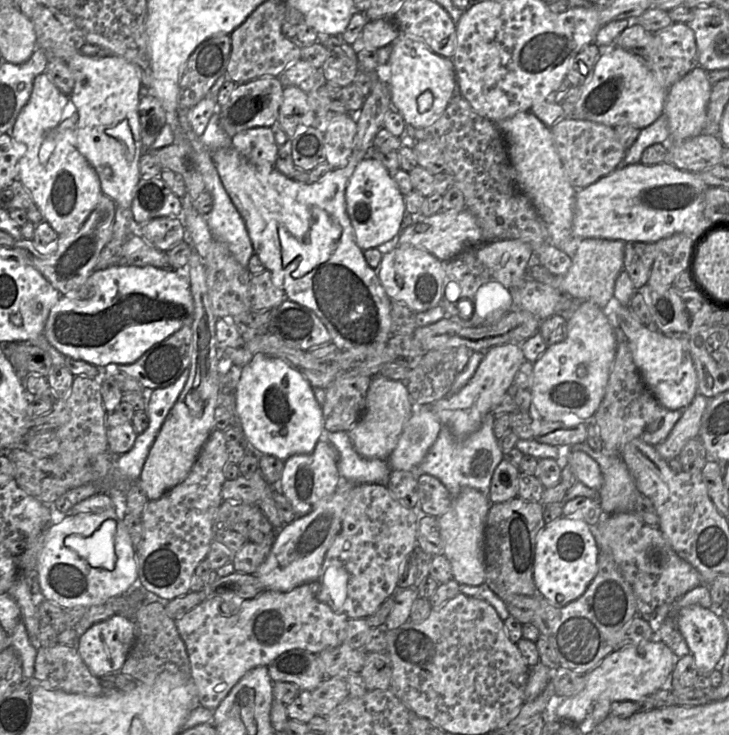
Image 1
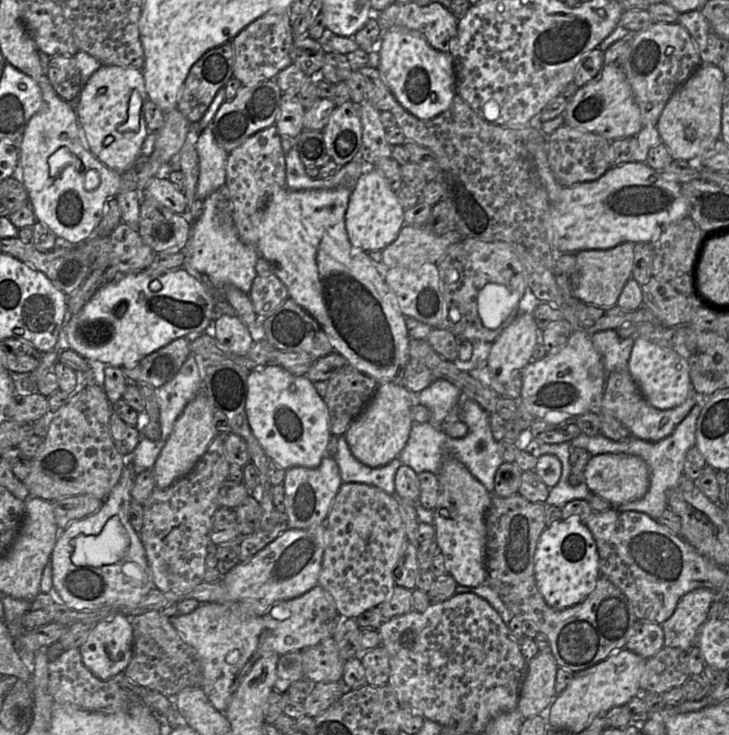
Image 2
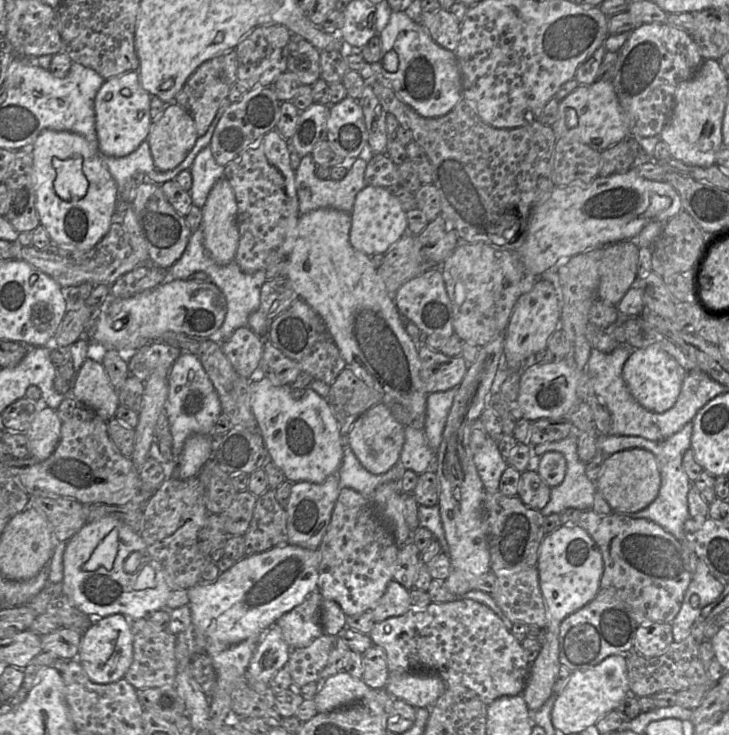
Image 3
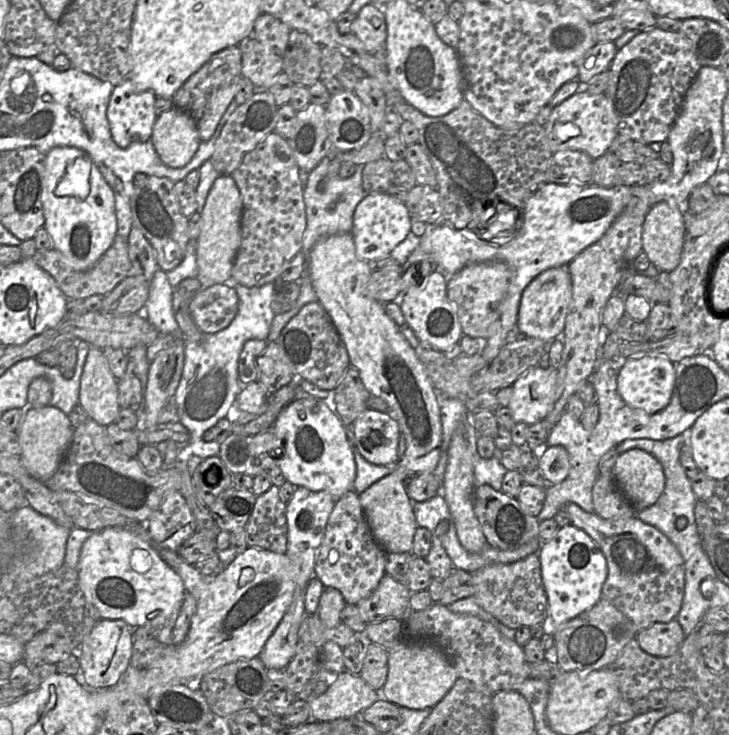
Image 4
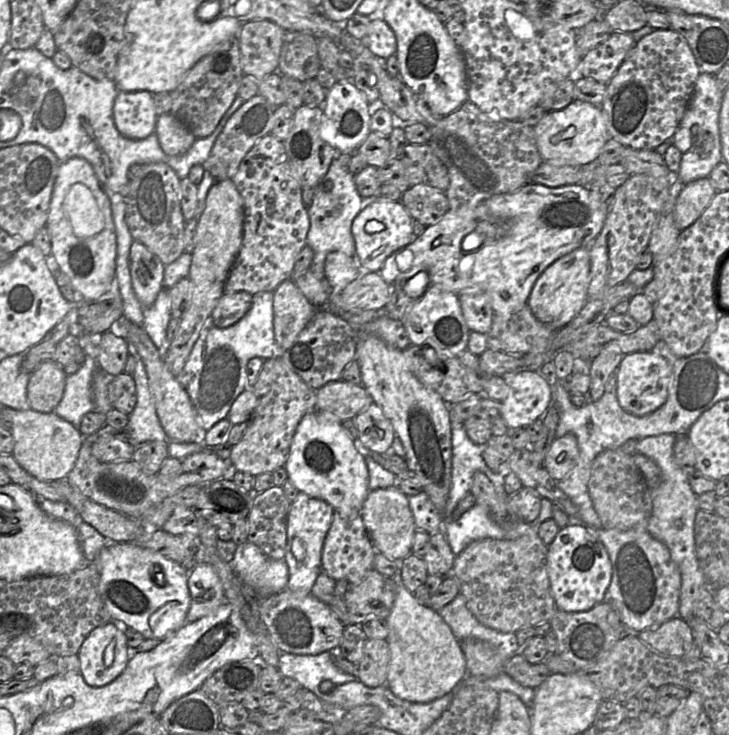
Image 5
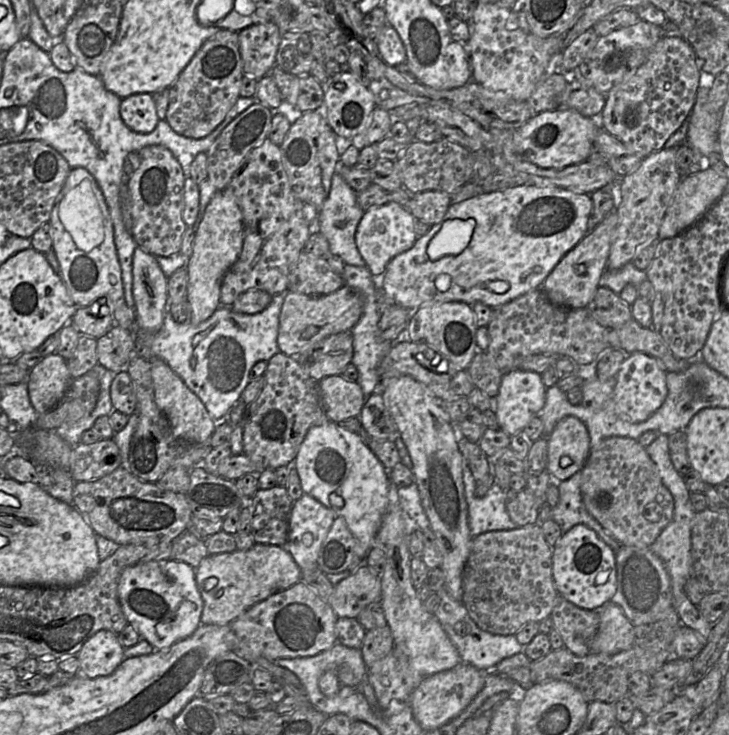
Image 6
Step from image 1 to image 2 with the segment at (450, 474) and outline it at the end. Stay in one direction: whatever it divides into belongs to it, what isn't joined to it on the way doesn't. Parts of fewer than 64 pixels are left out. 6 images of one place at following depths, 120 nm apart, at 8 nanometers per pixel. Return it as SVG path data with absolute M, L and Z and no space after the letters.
M468 399L458 402L458 419L468 428L463 438L452 438L441 429L435 429L428 422L413 423L409 439L397 458L402 465L411 467L417 474L431 472L435 475L438 475L447 459L455 458L466 466L487 492L492 494L496 471L504 461L499 451L499 443L491 432L489 413L477 402Z

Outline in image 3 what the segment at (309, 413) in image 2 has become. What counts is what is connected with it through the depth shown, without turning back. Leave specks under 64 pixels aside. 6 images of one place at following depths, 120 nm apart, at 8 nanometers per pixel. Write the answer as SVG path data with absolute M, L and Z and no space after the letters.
M264 376L259 381L250 380L250 404L257 421L265 446L272 461L291 483L307 481L322 483L331 474L337 474L342 463L344 447L341 442L339 424L327 400L311 388L306 388L304 394L296 399L292 396L290 385L277 386Z

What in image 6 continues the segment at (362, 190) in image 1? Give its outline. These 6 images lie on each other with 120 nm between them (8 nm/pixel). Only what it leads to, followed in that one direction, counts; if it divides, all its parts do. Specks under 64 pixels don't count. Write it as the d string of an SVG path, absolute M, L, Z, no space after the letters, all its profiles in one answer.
M396 202L370 207L364 212L355 234L357 248L367 268L378 276L384 274L392 258L411 249L417 238L414 216L405 206Z

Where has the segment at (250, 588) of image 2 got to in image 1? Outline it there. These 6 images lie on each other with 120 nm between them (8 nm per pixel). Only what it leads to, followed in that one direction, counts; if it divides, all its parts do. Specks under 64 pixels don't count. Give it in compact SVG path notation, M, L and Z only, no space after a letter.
M339 477L337 489L330 497L319 501L309 514L276 530L276 540L268 557L254 573L265 591L288 592L318 580L326 553L341 530L349 490L354 485L358 484L343 483Z

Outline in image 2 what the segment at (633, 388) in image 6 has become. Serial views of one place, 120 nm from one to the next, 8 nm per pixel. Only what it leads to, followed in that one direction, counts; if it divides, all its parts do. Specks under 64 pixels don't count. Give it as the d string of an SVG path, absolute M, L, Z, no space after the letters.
M637 336L634 339L628 370L646 402L660 410L679 406L693 390L685 359L670 347L661 347L643 337Z

